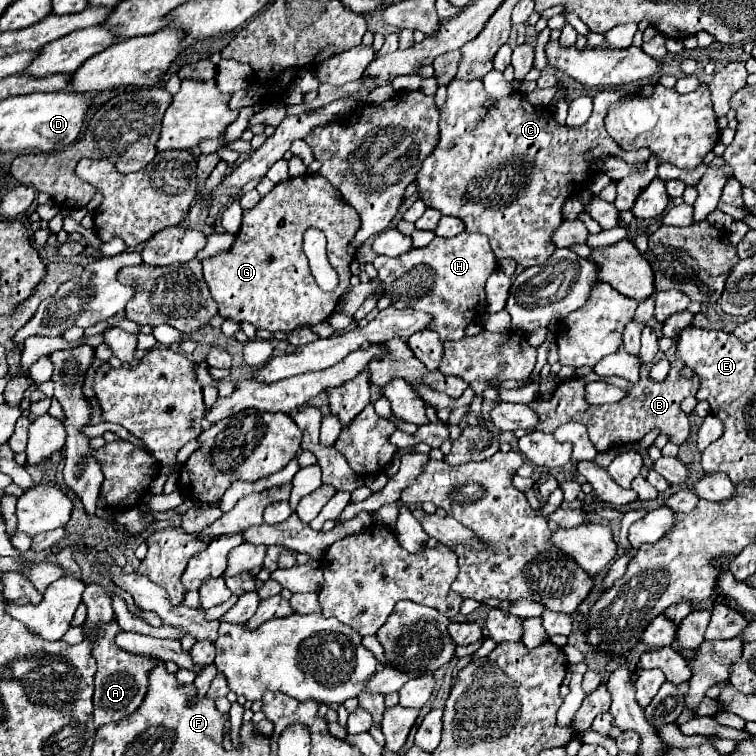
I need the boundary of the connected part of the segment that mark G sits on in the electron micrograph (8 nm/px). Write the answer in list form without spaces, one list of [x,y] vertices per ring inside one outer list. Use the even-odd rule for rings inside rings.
[[[302,175],[278,183],[254,209],[244,213],[232,249],[202,261],[204,279],[214,301],[218,301],[218,313],[240,323],[248,321],[256,329],[268,329],[270,333],[290,333],[300,325],[326,321],[334,313],[344,289],[350,285],[352,273],[348,267],[356,257],[356,249],[348,243],[354,239],[358,229],[358,213],[342,199],[328,179]],[[310,227],[326,231],[328,261],[340,277],[338,287],[330,293],[324,293],[316,285],[302,251],[302,233]]]

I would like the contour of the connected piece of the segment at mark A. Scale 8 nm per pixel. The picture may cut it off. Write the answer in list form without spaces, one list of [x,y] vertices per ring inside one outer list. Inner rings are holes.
[[[116,619],[98,625],[90,631],[86,631],[86,625],[82,625],[84,637],[90,639],[92,643],[92,657],[98,663],[98,671],[94,677],[94,723],[96,727],[102,727],[106,723],[116,723],[120,719],[124,719],[126,715],[132,715],[148,689],[148,671],[152,671],[152,667],[156,667],[158,661],[154,655],[136,655],[136,653],[128,653],[124,649],[120,649],[114,641],[114,637],[122,631],[122,627],[118,625]]]

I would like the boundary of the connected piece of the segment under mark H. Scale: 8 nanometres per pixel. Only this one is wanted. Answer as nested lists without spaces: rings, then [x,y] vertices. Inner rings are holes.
[[[460,233],[444,239],[434,237],[428,247],[410,249],[400,257],[376,257],[374,267],[378,279],[386,283],[386,295],[398,309],[412,307],[434,317],[428,329],[440,335],[440,341],[458,341],[464,337],[464,327],[476,321],[486,305],[484,283],[496,271],[496,259],[488,237],[482,233]]]

